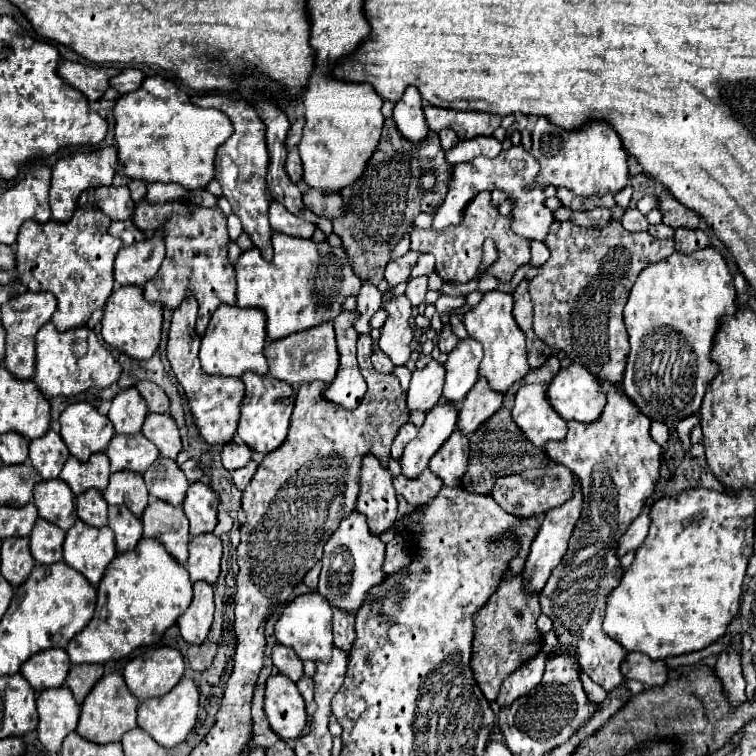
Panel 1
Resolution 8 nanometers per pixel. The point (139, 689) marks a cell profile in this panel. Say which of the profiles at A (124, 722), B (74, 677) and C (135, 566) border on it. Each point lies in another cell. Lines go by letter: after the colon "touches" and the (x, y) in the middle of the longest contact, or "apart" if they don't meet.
A: touches (127, 687)
B: apart
C: touches (141, 649)

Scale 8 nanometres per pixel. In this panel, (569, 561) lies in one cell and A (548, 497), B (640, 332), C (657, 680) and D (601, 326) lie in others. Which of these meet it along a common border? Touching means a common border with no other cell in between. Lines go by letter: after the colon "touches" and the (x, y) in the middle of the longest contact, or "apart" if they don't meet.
A: touches (567, 468)
B: touches (636, 406)
C: touches (620, 668)
D: touches (611, 384)

